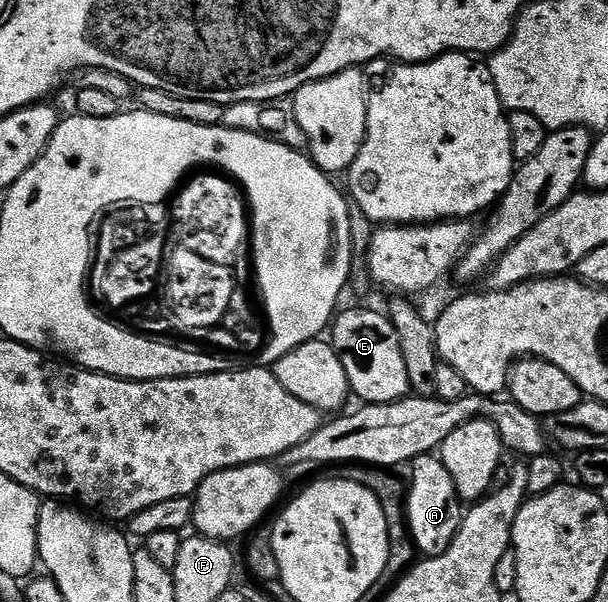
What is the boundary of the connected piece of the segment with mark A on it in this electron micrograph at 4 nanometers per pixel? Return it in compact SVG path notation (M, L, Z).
M440 455L421 456L412 461L412 468L413 477L407 480L407 532L412 536L416 551L422 557L438 556L443 554L443 550L447 550L447 546L451 546L459 530L463 504Z

